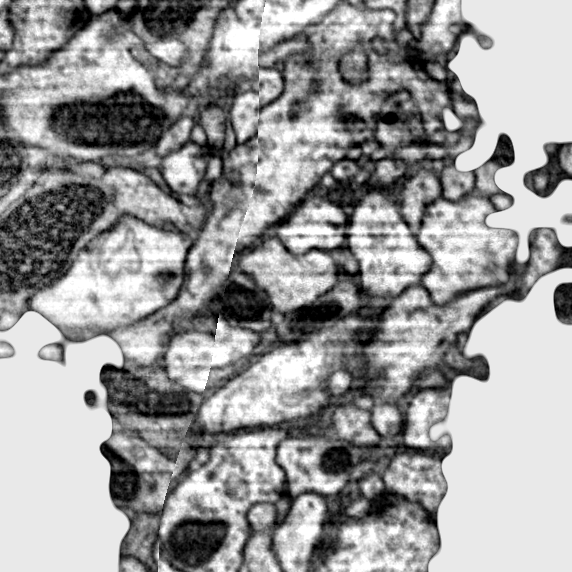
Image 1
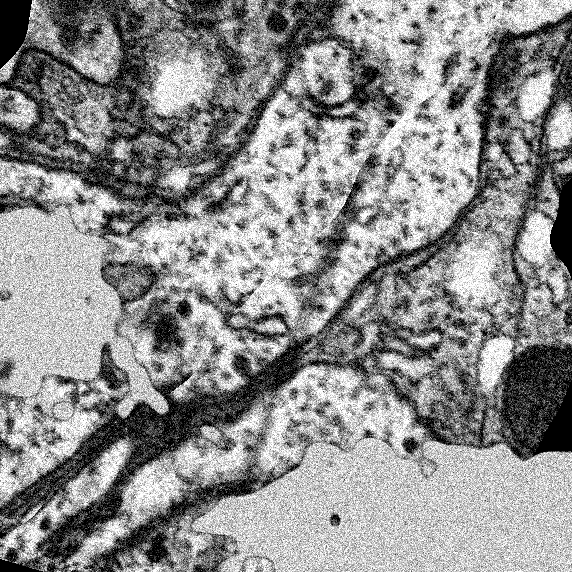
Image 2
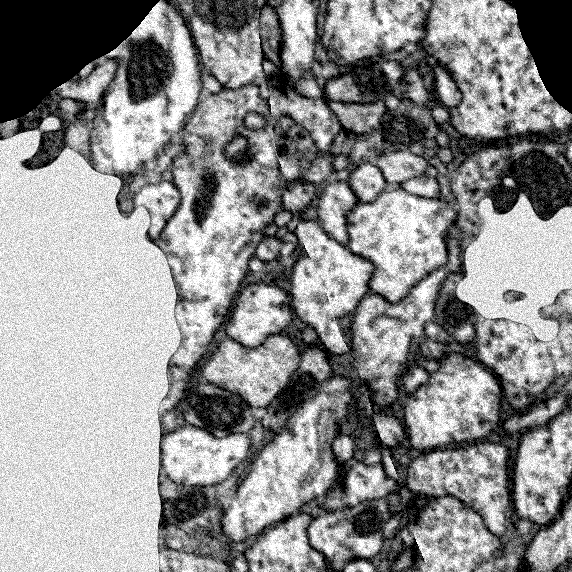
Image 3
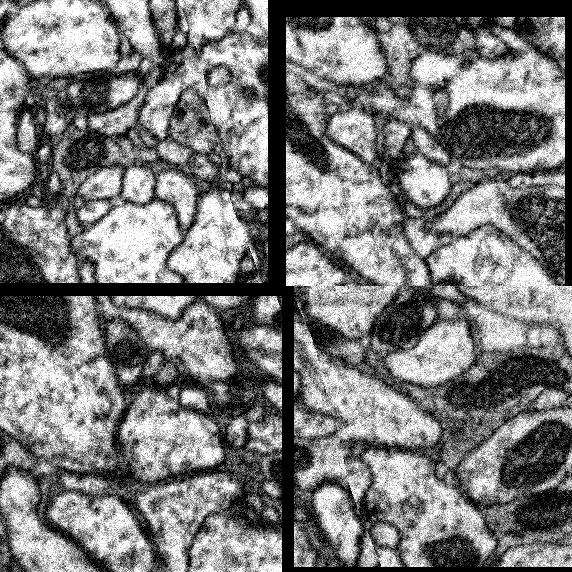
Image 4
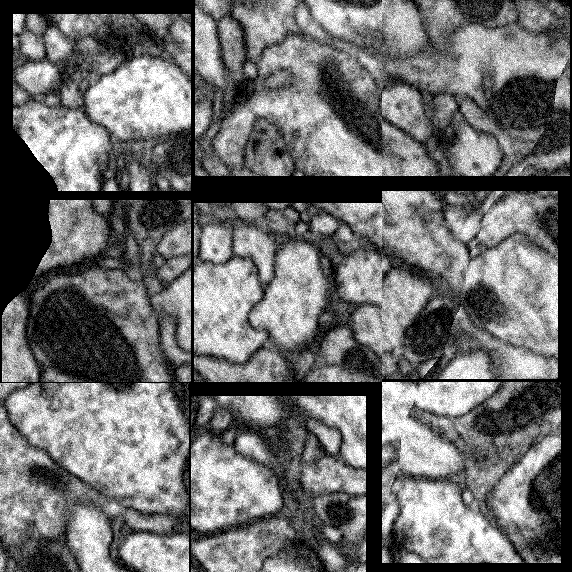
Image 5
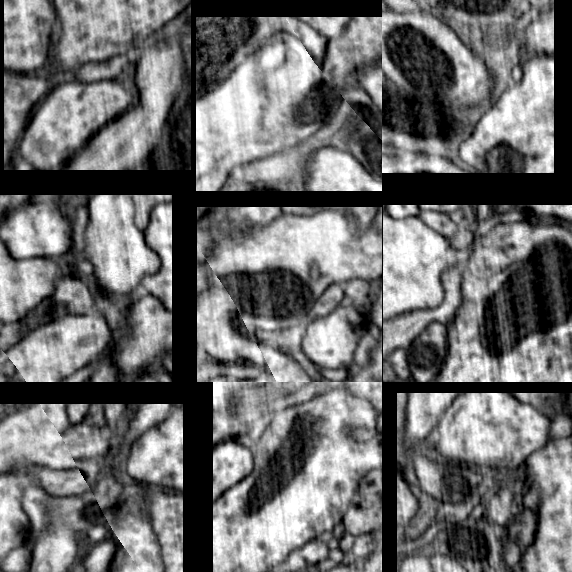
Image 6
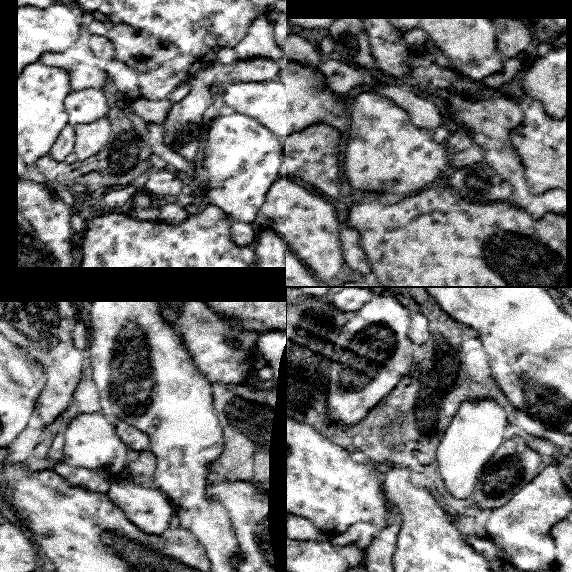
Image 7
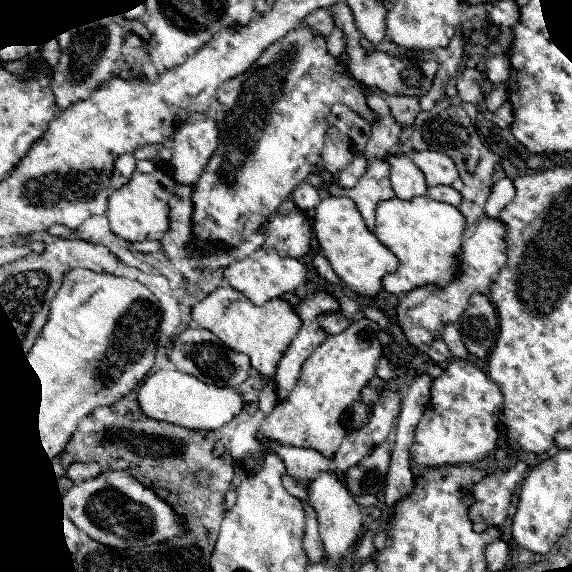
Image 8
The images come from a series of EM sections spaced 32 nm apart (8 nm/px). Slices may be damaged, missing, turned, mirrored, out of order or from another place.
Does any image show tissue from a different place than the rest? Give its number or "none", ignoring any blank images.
2

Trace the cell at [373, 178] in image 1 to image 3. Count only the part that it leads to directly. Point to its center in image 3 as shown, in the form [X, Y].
[301, 195]

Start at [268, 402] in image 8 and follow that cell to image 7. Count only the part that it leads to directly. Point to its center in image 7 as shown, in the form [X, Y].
[467, 527]

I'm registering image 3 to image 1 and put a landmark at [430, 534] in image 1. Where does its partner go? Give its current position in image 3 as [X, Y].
[472, 521]

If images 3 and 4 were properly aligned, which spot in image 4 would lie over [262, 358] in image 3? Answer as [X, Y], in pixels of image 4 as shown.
[337, 292]

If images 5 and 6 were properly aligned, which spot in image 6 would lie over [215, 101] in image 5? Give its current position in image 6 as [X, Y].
[412, 463]

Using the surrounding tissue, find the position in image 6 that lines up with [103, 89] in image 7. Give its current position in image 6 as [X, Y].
[402, 556]

